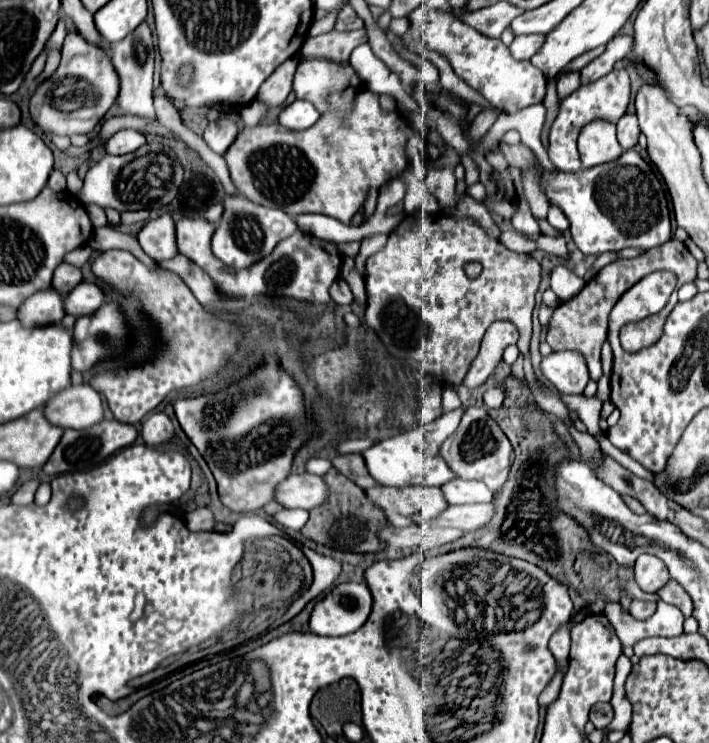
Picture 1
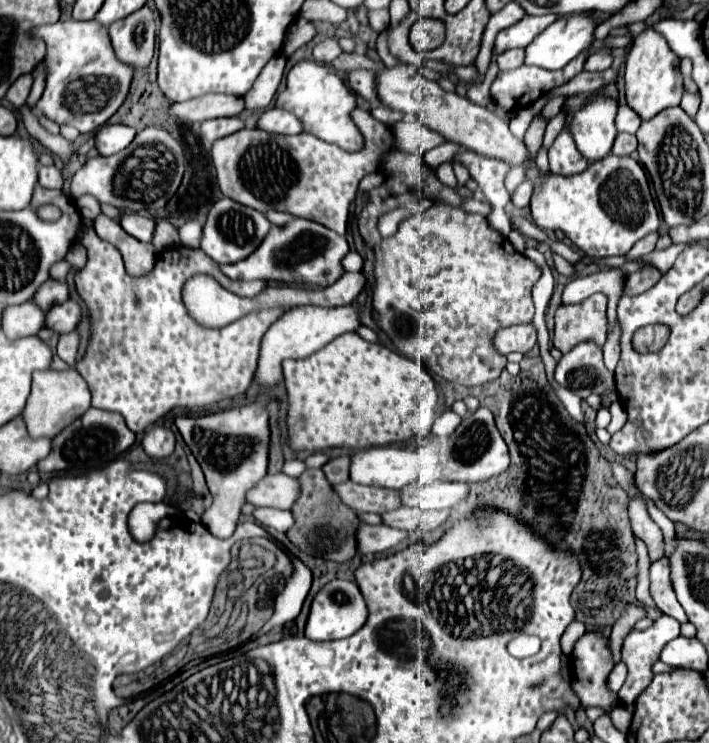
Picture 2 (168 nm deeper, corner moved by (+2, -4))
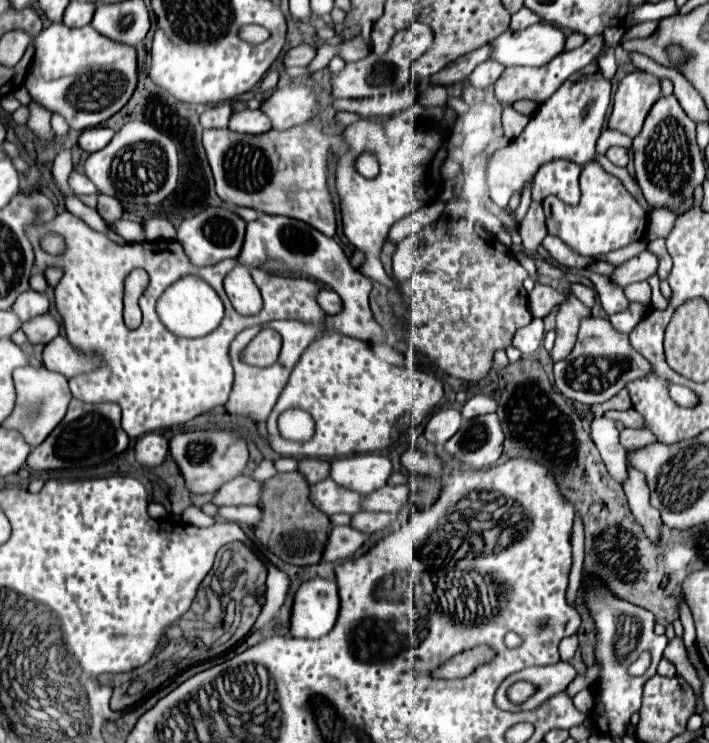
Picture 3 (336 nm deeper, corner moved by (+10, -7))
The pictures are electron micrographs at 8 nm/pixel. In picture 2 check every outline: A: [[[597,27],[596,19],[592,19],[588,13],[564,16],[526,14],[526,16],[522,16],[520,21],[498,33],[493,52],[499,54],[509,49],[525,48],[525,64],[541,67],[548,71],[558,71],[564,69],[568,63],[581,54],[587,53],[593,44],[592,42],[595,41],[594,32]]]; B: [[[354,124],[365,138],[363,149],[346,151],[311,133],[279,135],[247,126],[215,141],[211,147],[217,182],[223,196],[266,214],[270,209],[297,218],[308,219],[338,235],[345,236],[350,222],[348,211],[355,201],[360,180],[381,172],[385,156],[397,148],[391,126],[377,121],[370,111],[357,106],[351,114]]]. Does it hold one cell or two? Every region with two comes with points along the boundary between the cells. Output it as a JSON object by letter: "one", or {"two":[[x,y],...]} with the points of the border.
{"A":{"two":[[559,17],[541,31],[524,47]]},"B":"one"}

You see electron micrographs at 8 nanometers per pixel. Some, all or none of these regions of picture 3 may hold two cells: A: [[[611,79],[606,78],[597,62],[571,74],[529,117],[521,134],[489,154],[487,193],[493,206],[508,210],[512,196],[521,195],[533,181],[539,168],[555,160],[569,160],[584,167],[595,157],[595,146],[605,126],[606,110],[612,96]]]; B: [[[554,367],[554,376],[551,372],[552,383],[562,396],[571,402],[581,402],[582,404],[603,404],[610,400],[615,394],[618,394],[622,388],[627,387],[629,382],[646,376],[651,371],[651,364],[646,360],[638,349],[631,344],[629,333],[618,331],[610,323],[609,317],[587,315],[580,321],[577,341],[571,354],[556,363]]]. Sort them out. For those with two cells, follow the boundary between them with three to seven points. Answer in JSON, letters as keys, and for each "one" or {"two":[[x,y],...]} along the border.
{"A":"one","B":"one"}

